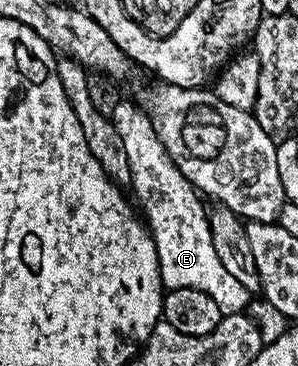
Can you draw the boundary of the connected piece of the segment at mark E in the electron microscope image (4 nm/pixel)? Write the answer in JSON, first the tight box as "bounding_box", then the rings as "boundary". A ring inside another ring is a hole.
{"bounding_box":[111,100,250,315],"boundary":[[[123,100],[118,104],[118,108],[115,108],[111,119],[114,128],[118,128],[118,136],[122,136],[122,144],[126,147],[126,160],[130,160],[131,193],[134,198],[134,193],[136,193],[135,201],[142,211],[142,218],[147,225],[148,233],[154,240],[154,248],[158,248],[160,279],[165,291],[178,288],[198,288],[198,292],[206,292],[206,296],[211,296],[214,304],[218,304],[221,315],[245,313],[249,309],[247,306],[250,291],[242,288],[242,284],[234,280],[230,272],[226,272],[226,264],[222,264],[218,252],[214,252],[214,240],[208,223],[208,210],[206,205],[204,206],[205,199],[201,197],[196,187],[190,184],[190,180],[186,180],[186,176],[174,164],[174,160],[170,160],[162,140],[158,140],[158,132],[154,132],[154,124],[148,111],[143,105],[136,103],[135,106],[129,100]]]}

